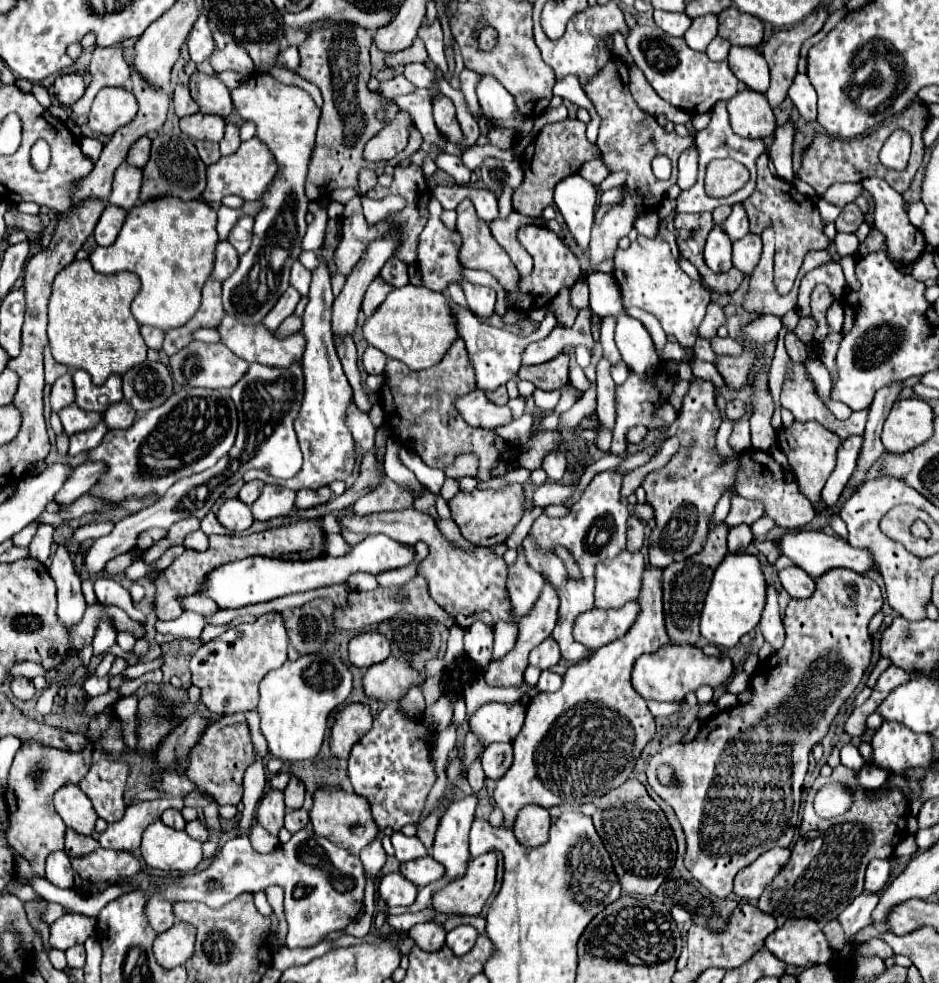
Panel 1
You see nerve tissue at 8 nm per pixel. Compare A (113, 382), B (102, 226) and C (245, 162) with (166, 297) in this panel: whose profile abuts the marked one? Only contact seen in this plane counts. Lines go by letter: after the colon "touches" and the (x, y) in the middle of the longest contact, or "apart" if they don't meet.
A: apart
B: touches (117, 235)
C: touches (207, 202)

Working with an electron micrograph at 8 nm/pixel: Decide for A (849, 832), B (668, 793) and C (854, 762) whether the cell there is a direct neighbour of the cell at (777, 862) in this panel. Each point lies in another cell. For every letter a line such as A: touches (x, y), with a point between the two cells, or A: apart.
A: touches (776, 876)
B: touches (754, 860)
C: apart

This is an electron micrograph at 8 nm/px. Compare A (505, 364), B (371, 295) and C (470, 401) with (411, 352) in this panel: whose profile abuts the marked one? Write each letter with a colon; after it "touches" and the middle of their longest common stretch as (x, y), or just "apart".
A: touches (454, 319)
B: touches (381, 303)
C: apart

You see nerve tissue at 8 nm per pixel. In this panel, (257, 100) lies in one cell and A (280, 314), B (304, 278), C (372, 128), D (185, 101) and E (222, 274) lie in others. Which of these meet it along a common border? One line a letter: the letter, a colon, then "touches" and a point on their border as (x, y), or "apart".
A: touches (274, 304)
B: touches (289, 272)
C: touches (310, 156)
D: apart
E: touches (233, 271)

